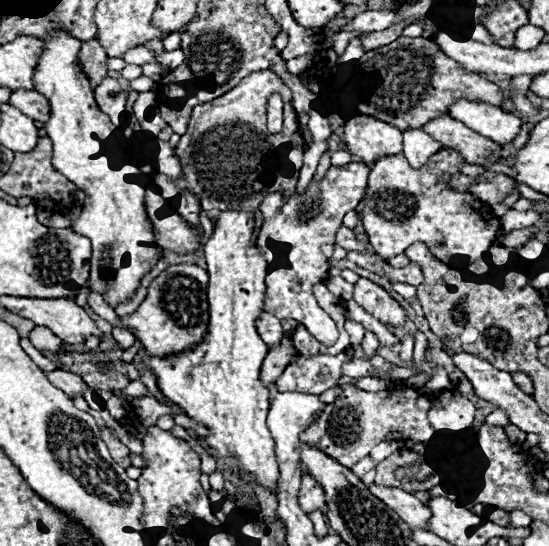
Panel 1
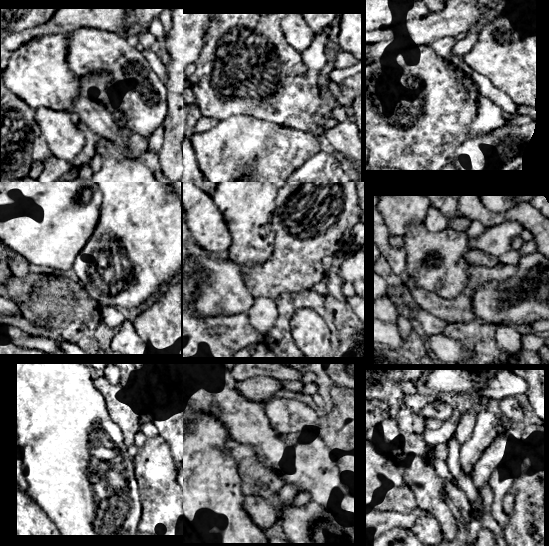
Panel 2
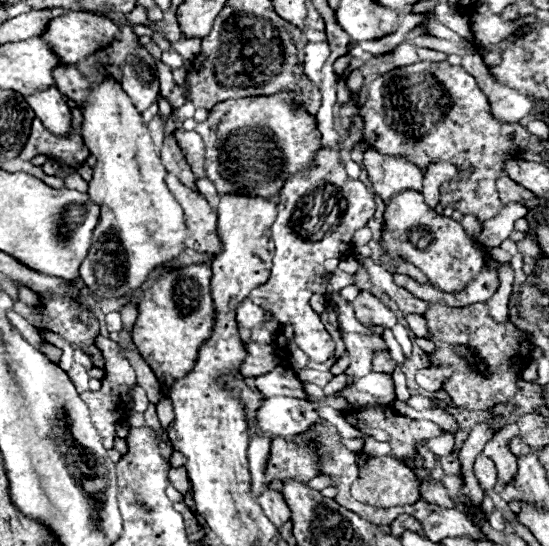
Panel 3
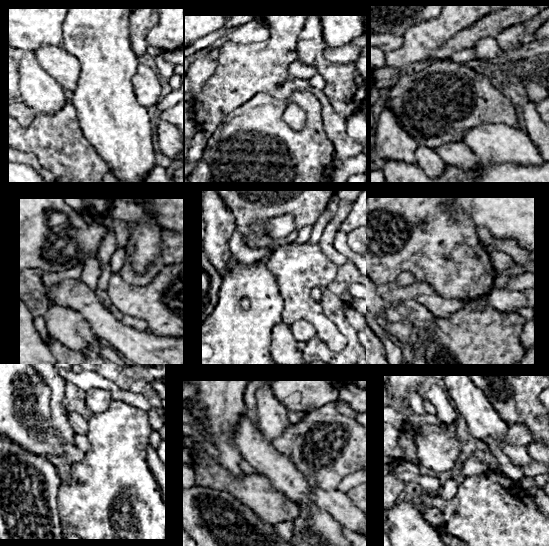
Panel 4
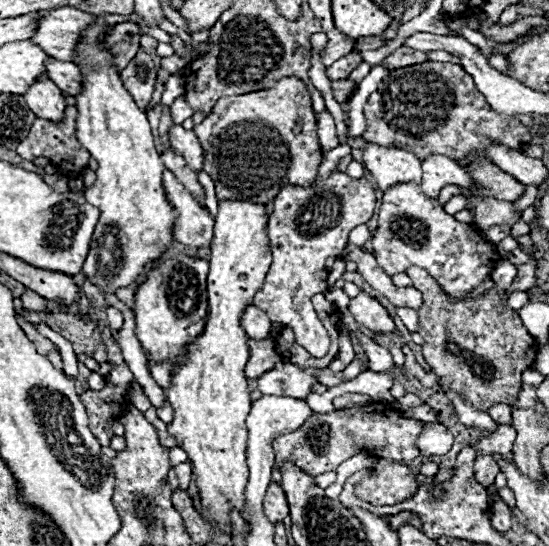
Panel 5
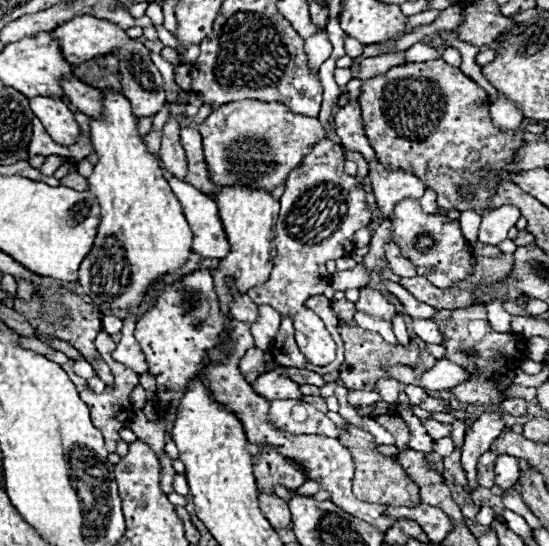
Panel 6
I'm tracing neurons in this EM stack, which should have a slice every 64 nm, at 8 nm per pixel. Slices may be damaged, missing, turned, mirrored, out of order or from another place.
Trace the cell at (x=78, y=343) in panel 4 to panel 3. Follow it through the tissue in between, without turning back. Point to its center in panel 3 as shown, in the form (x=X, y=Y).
(x=30, y=297)

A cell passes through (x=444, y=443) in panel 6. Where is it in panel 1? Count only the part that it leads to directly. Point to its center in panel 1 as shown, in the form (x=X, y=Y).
(x=453, y=414)

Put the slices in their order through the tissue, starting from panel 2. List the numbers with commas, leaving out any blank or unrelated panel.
2, 6, 3, 5, 1, 4

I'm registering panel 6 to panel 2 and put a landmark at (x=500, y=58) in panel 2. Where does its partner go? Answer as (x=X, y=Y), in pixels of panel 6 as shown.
(x=514, y=70)

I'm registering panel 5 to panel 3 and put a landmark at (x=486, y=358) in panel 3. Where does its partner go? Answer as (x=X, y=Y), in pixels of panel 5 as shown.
(x=486, y=358)

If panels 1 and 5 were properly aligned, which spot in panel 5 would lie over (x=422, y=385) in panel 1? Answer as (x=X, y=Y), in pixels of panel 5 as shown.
(x=403, y=406)

